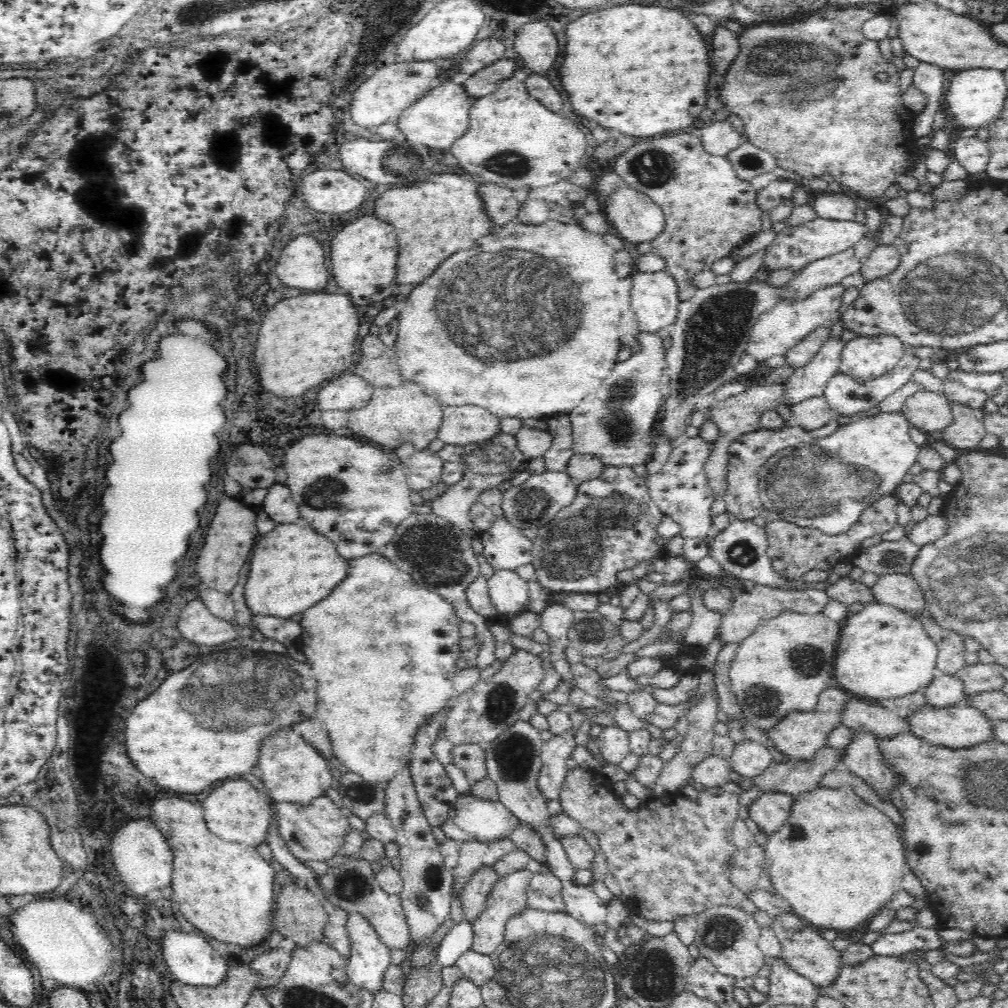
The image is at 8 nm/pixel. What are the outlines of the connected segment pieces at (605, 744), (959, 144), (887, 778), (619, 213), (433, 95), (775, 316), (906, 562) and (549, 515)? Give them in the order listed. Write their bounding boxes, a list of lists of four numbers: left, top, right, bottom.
[[595,724,630,765],[951,135,990,178],[841,732,899,802],[601,184,665,245],[397,76,471,150],[745,283,844,362],[851,537,920,574],[501,471,578,531]]

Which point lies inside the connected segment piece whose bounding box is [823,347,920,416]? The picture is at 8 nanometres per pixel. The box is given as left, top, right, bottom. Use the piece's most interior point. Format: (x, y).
(846, 395)

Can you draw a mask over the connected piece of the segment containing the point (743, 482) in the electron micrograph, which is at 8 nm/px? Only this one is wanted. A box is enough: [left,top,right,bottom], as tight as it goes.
[723,418,839,521]

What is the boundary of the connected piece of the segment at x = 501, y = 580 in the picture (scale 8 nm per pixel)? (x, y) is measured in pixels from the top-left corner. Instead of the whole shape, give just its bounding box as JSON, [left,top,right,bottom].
[487,569,529,615]

